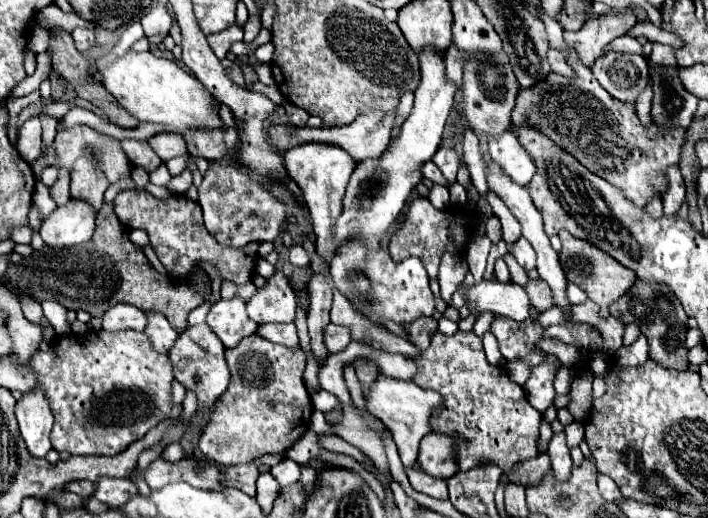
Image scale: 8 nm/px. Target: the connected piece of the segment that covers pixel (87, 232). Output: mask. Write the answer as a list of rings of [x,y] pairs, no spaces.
[[[70,200],[66,206],[58,206],[48,218],[44,218],[40,226],[40,236],[46,244],[52,244],[52,246],[84,244],[94,234],[94,220],[96,220],[96,210],[86,200]]]

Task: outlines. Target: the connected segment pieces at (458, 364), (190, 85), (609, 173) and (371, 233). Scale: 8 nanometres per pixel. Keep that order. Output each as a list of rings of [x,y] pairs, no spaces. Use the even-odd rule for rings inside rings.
[[[436,332],[428,350],[424,350],[420,358],[416,358],[416,364],[418,372],[414,376],[414,382],[422,388],[436,390],[444,398],[444,408],[432,418],[430,424],[434,432],[444,432],[456,438],[456,460],[460,470],[470,470],[484,462],[492,462],[498,464],[502,470],[508,470],[512,464],[526,458],[534,458],[538,454],[536,440],[542,414],[528,404],[524,388],[514,384],[502,366],[488,364],[482,342],[474,332],[456,332],[452,336]]]
[[[126,52],[104,72],[104,88],[132,114],[138,122],[154,122],[184,132],[188,128],[224,128],[212,94],[184,68],[166,58],[156,58],[152,52]]]
[[[582,66],[576,78],[564,78],[552,72],[536,86],[520,90],[512,110],[512,124],[530,124],[560,144],[590,172],[620,188],[636,208],[644,208],[654,196],[666,192],[666,168],[680,162],[680,152],[686,142],[686,130],[660,132],[654,122],[642,126],[636,106],[620,104],[620,100],[598,84],[586,66]]]
[[[422,48],[420,70],[422,82],[414,92],[414,108],[404,120],[400,136],[388,146],[388,150],[380,158],[362,160],[350,176],[344,196],[344,212],[334,226],[336,244],[340,244],[348,236],[362,236],[368,246],[380,246],[380,240],[388,236],[394,220],[400,216],[412,188],[422,182],[420,166],[430,160],[432,154],[438,150],[456,88],[448,84],[448,78],[444,76],[444,54],[436,48]]]

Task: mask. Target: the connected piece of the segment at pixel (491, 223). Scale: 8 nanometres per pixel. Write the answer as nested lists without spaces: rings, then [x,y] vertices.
[[[490,216],[486,220],[486,236],[492,240],[492,244],[500,242],[502,232],[500,232],[500,220],[496,220],[496,216]]]

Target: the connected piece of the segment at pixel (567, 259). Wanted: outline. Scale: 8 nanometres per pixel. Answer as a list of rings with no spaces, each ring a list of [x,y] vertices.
[[[558,232],[558,236],[562,240],[562,250],[558,258],[568,282],[574,282],[576,286],[580,286],[588,294],[588,298],[600,306],[604,314],[604,310],[608,310],[608,306],[614,300],[618,300],[628,292],[628,288],[634,284],[636,274],[624,268],[620,262],[612,260],[612,256],[608,256],[606,252],[600,252],[600,248],[594,248],[592,244],[588,244],[586,240],[576,240],[570,232]]]

